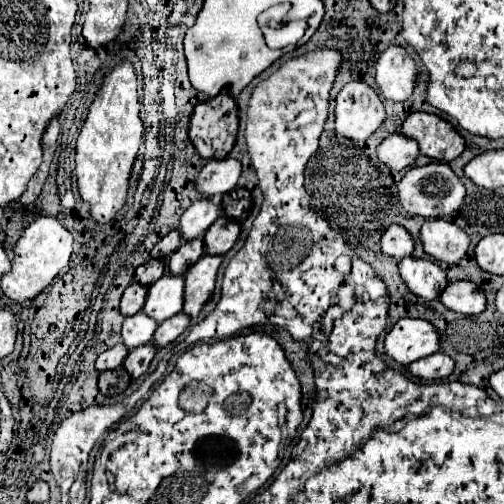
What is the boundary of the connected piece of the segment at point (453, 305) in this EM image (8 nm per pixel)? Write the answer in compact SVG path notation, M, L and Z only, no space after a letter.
M450 282L442 292L440 302L460 314L480 314L486 310L486 294L474 282Z

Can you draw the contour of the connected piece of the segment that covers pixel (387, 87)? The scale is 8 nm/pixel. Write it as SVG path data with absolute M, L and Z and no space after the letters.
M402 46L386 48L376 62L376 84L384 98L394 102L406 102L418 78L418 66Z

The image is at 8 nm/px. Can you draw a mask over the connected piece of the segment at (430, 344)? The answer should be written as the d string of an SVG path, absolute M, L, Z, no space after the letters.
M402 318L396 326L386 334L386 354L396 362L408 366L414 360L426 358L440 348L440 336L434 324L428 320Z

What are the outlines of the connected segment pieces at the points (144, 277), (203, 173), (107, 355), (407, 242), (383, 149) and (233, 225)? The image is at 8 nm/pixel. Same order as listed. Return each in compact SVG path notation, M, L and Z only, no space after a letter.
M156 258L156 260L148 260L146 264L138 266L136 270L136 280L144 286L150 286L152 282L156 282L162 274L166 272L166 262L164 258Z
M234 158L208 160L208 164L198 174L196 188L202 196L226 194L236 188L240 172L242 172L242 164Z
M116 344L114 348L102 352L96 360L96 370L104 372L104 370L112 370L112 368L120 368L122 362L128 356L128 348L124 348L124 344Z
M392 224L382 236L382 252L386 256L394 256L398 260L410 256L414 250L414 238L400 224Z
M392 134L378 146L378 160L392 170L410 168L420 154L416 140L404 134Z
M220 216L204 236L204 246L208 254L226 254L240 236L240 224Z

